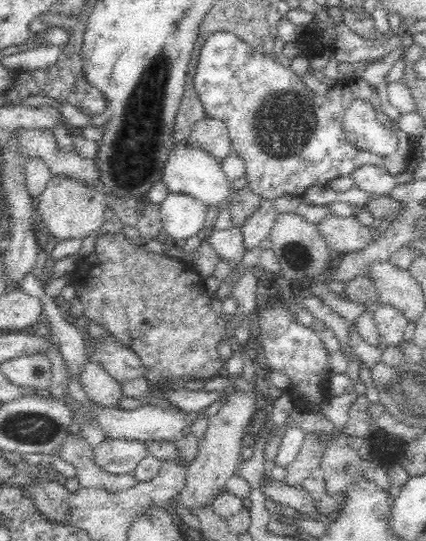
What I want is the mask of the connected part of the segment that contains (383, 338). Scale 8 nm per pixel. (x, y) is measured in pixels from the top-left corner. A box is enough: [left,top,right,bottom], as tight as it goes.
[373,305,408,350]

